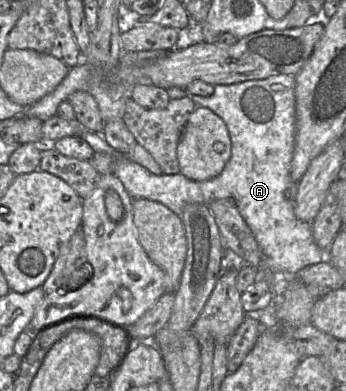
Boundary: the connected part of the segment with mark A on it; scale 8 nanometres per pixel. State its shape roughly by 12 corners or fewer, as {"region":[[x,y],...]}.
{"region":[[295,75],[213,86],[234,201],[280,281],[328,261],[294,213]]}

